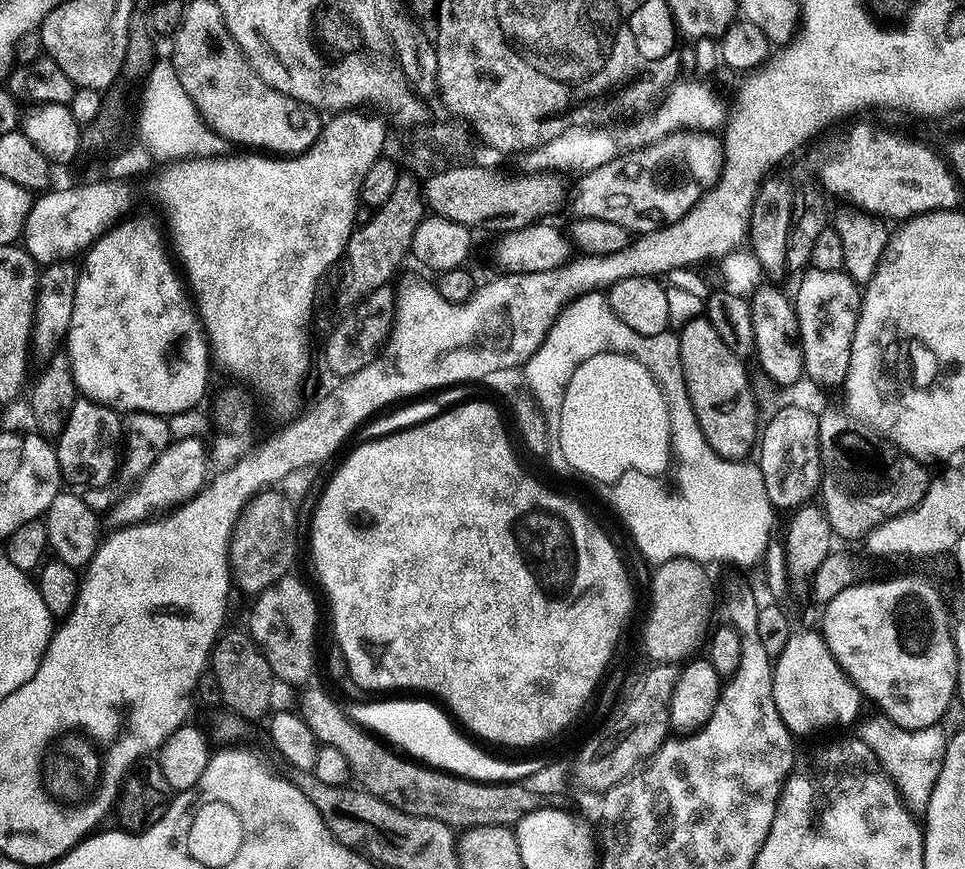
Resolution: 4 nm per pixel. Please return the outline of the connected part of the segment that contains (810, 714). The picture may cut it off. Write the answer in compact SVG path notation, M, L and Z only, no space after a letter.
M816 629L792 631L773 663L774 702L778 714L795 737L834 726L846 726L860 714L864 699L848 675L830 654L823 635Z

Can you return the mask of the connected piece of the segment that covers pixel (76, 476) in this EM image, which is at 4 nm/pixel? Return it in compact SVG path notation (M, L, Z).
M78 398L66 418L65 426L55 437L58 466L63 479L77 484L77 489L104 488L118 472L118 449L122 444L122 416L93 400Z

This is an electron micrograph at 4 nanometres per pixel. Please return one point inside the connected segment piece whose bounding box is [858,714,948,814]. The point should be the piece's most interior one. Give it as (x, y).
(912, 759)

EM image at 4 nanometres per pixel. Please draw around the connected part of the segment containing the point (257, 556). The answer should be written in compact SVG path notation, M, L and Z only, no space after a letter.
M265 490L253 496L232 531L228 561L232 567L233 585L239 591L241 588L249 594L261 592L293 571L298 534L297 505L276 491L280 490Z

